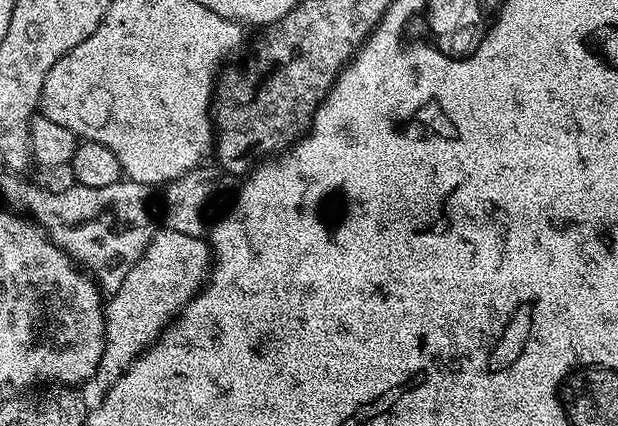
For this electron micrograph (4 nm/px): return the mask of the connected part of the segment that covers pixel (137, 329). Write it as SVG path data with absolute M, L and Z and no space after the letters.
M165 227L157 231L152 240L146 246L142 258L134 262L130 274L126 274L126 279L122 281L122 286L118 286L116 292L107 297L104 305L104 349L102 358L94 370L94 374L89 380L85 380L82 385L82 395L85 409L97 408L106 398L110 386L122 378L122 374L129 368L137 358L146 351L151 344L155 344L156 339L162 335L165 328L179 316L180 311L196 297L197 292L204 287L210 271L210 244L207 239L182 234L178 230Z

